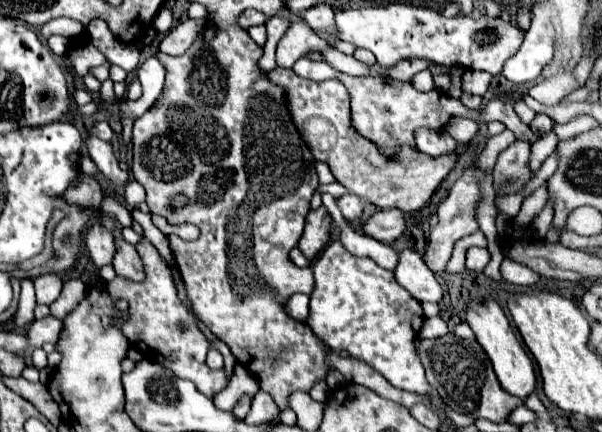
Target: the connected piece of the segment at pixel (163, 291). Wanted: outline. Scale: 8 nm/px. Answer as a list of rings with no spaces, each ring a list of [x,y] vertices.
[[[145,238],[137,246],[137,252],[145,264],[145,272],[147,272],[145,282],[129,282],[117,276],[113,282],[107,284],[107,292],[111,294],[111,298],[115,300],[125,298],[129,304],[129,310],[125,316],[115,316],[115,326],[119,326],[119,330],[127,336],[129,344],[139,348],[139,352],[145,358],[159,362],[179,378],[191,380],[201,394],[205,394],[207,398],[213,398],[217,392],[221,392],[227,386],[225,370],[207,368],[205,356],[207,356],[209,342],[203,336],[203,332],[197,328],[195,318],[177,298],[171,270],[167,262],[159,256],[157,248]]]

